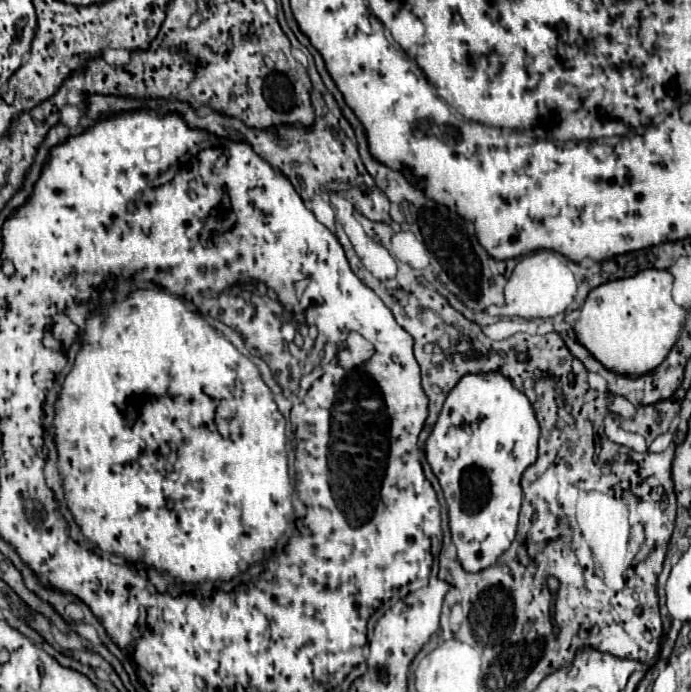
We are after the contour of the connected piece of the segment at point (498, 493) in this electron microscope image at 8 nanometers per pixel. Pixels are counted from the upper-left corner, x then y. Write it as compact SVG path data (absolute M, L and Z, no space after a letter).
M468 374L448 394L442 414L434 424L432 434L426 440L426 460L438 478L448 504L452 542L458 548L458 562L466 572L480 572L496 564L496 558L506 552L516 536L518 512L522 502L520 476L536 462L540 426L534 418L534 410L526 394L514 388L502 374L490 374L488 378Z

